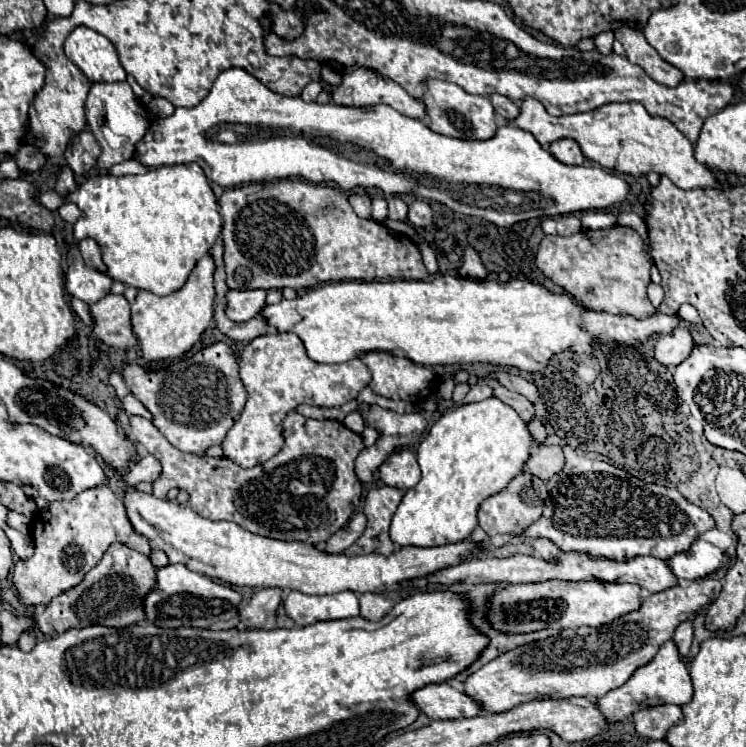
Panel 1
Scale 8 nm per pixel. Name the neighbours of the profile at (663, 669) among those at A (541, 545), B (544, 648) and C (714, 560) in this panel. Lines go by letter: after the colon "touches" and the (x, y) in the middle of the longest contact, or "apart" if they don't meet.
A: apart
B: touches (634, 672)
C: apart

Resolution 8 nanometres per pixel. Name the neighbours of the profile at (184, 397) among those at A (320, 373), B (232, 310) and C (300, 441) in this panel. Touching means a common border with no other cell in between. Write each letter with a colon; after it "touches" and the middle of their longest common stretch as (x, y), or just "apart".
A: touches (245, 401)
B: apart
C: touches (173, 444)

